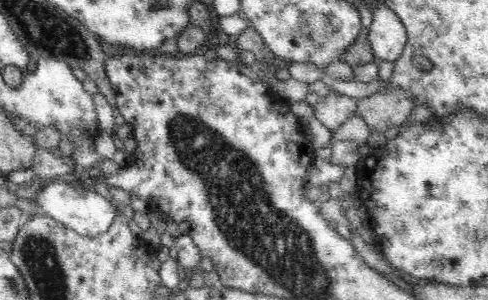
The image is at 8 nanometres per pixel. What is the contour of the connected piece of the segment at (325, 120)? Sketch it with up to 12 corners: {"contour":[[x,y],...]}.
{"contour":[[331,92],[314,117],[334,131],[353,115],[358,99]]}

